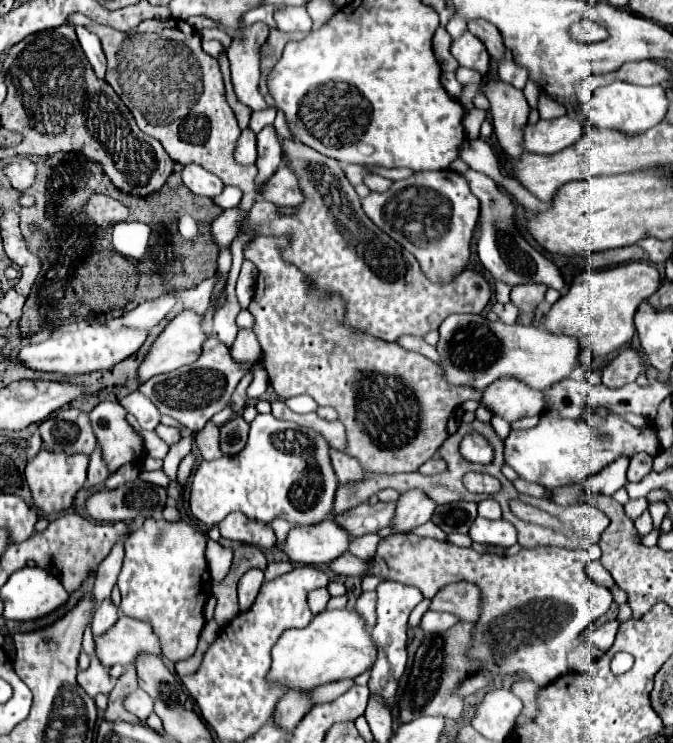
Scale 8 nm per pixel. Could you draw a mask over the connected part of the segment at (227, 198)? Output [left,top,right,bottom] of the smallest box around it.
[212,187,242,209]

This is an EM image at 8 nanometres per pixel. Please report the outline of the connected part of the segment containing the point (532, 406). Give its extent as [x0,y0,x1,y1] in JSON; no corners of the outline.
[480,379,544,423]

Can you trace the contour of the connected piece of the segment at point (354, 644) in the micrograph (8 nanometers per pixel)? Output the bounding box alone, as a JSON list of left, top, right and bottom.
[268,609,374,693]

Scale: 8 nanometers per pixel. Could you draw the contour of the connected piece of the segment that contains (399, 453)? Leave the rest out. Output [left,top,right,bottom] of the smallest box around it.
[244,237,480,473]

